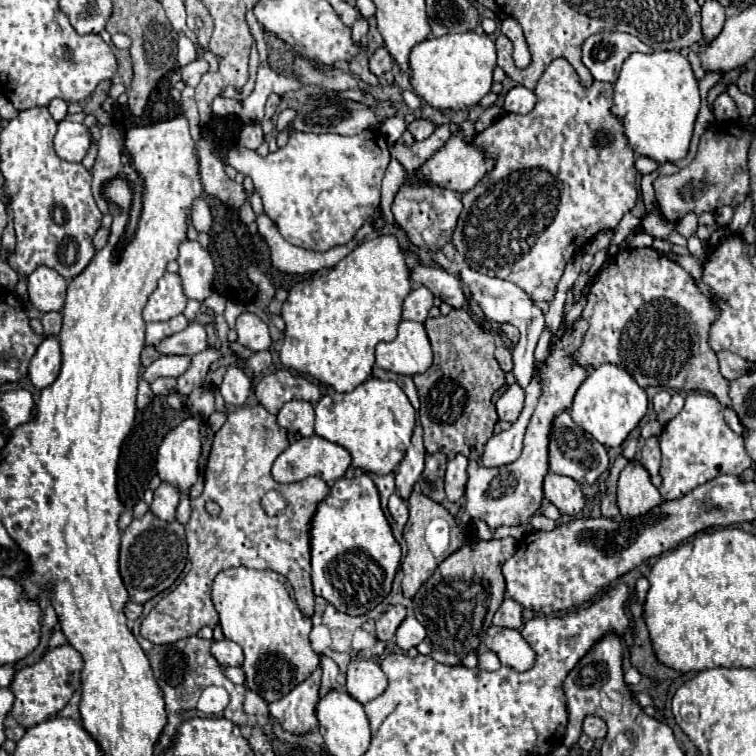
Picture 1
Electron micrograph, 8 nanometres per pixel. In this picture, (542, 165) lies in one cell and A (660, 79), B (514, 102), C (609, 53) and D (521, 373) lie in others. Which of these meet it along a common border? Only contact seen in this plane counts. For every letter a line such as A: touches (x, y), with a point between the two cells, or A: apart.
A: touches (620, 120)
B: touches (528, 111)
C: touches (604, 81)
D: touches (502, 279)

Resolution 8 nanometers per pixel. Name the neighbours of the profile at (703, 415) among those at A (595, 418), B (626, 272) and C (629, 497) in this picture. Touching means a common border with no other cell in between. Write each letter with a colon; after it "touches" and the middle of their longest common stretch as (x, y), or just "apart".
A: apart
B: touches (707, 393)
C: touches (660, 493)

